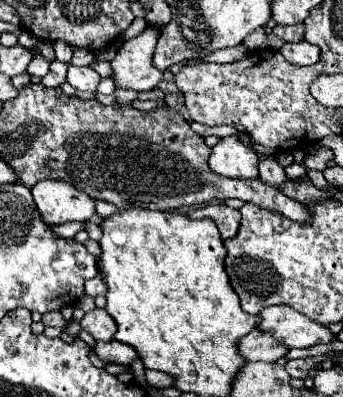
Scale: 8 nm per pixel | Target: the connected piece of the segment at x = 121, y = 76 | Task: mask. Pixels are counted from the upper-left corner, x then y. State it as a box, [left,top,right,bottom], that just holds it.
[112,24,162,92]

